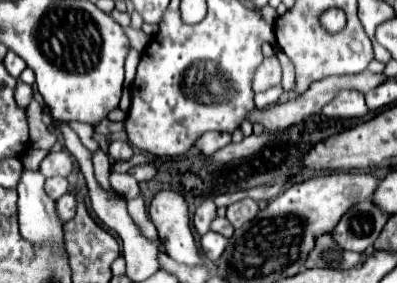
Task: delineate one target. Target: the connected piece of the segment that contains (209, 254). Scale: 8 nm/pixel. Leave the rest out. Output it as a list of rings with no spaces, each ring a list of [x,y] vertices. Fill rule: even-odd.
[[[209,231],[209,233],[205,233],[201,237],[201,249],[203,249],[205,257],[211,259],[211,261],[219,261],[219,257],[225,251],[225,247],[227,247],[227,237],[223,237],[219,233]]]

